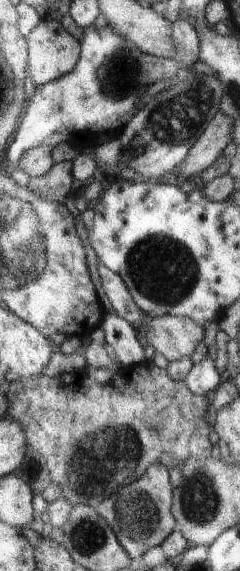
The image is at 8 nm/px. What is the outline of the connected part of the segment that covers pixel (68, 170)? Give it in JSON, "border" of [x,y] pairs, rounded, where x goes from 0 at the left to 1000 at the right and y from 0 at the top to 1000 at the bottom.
{"border":[[[300,282],[229,285],[204,303],[175,310],[133,310],[113,329],[183,352],[267,356],[300,329]]]}

